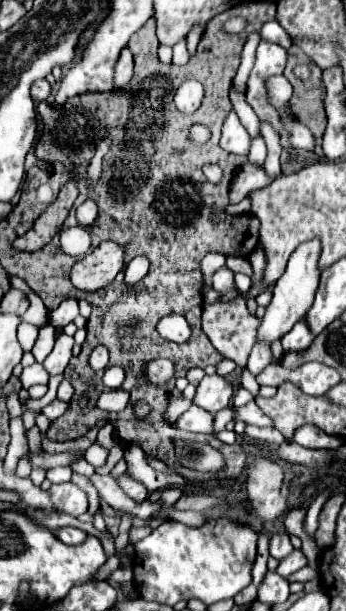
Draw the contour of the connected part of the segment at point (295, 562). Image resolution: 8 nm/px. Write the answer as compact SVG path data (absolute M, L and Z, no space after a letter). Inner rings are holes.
M294 549L286 559L280 561L280 565L278 565L276 571L278 571L282 577L288 577L290 573L302 569L304 565L306 565L306 557L302 555L302 549Z

